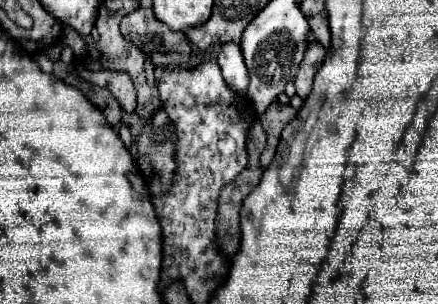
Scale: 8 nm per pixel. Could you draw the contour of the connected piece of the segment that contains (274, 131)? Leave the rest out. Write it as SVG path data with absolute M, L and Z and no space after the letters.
M272 101L270 107L266 109L266 113L260 117L262 121L262 127L268 135L268 143L266 143L266 149L262 151L260 155L260 167L266 167L274 153L276 153L276 147L278 147L278 141L280 141L280 133L284 129L286 123L290 123L294 117L296 117L296 109L290 107L290 105L282 105L280 101Z

